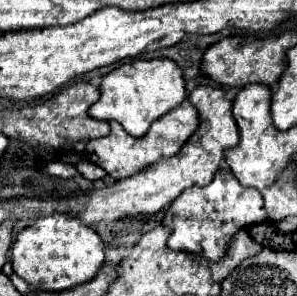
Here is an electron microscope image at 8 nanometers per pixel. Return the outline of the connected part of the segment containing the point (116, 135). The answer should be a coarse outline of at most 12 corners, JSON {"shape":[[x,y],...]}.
{"shape":[[185,99],[143,137],[109,121],[85,155],[113,179],[175,155],[199,127]]}

